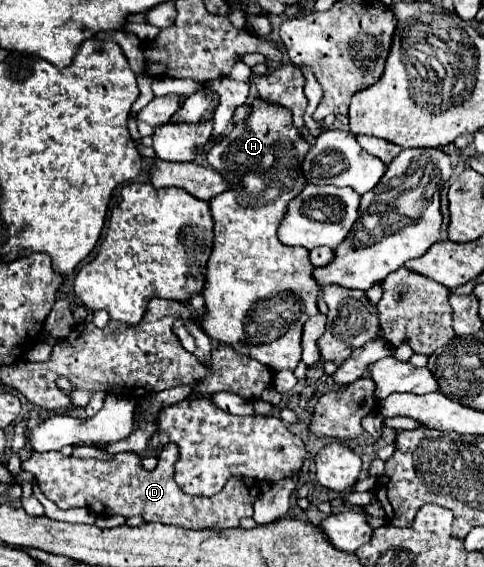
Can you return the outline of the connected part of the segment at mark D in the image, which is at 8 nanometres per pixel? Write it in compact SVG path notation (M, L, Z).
M166 444L164 452L158 458L158 466L154 470L146 470L142 466L142 458L134 452L120 452L114 454L112 460L98 460L98 458L86 458L78 460L72 456L62 456L60 452L32 452L28 460L22 462L22 470L34 472L38 478L38 486L44 492L48 500L52 500L60 510L68 508L88 508L96 516L120 515L124 518L130 516L142 516L146 522L162 522L172 526L184 526L184 528L236 528L240 518L252 516L252 504L260 496L260 488L256 482L244 480L244 478L230 478L222 492L214 496L190 496L182 492L174 480L174 464L180 458L180 450L176 444Z

